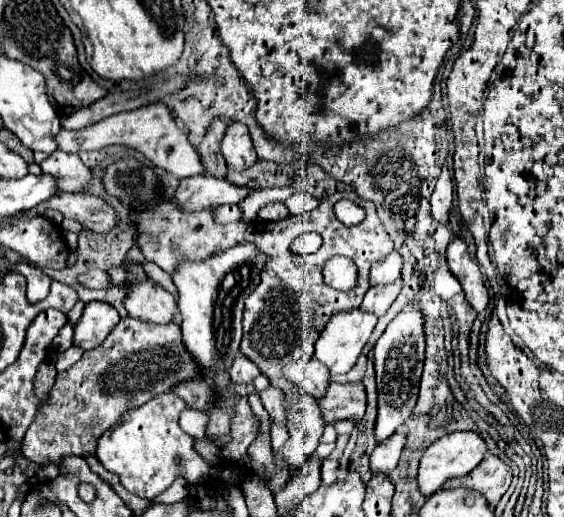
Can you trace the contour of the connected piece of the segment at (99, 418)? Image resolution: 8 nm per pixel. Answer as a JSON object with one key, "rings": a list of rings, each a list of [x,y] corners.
{"rings":[[[127,317],[99,347],[85,351],[71,369],[57,373],[49,399],[23,437],[21,451],[33,463],[45,463],[47,457],[59,463],[67,455],[93,455],[97,437],[115,425],[125,411],[141,407],[155,395],[171,391],[177,383],[197,375],[197,365],[189,359],[177,323],[157,325]]]}

